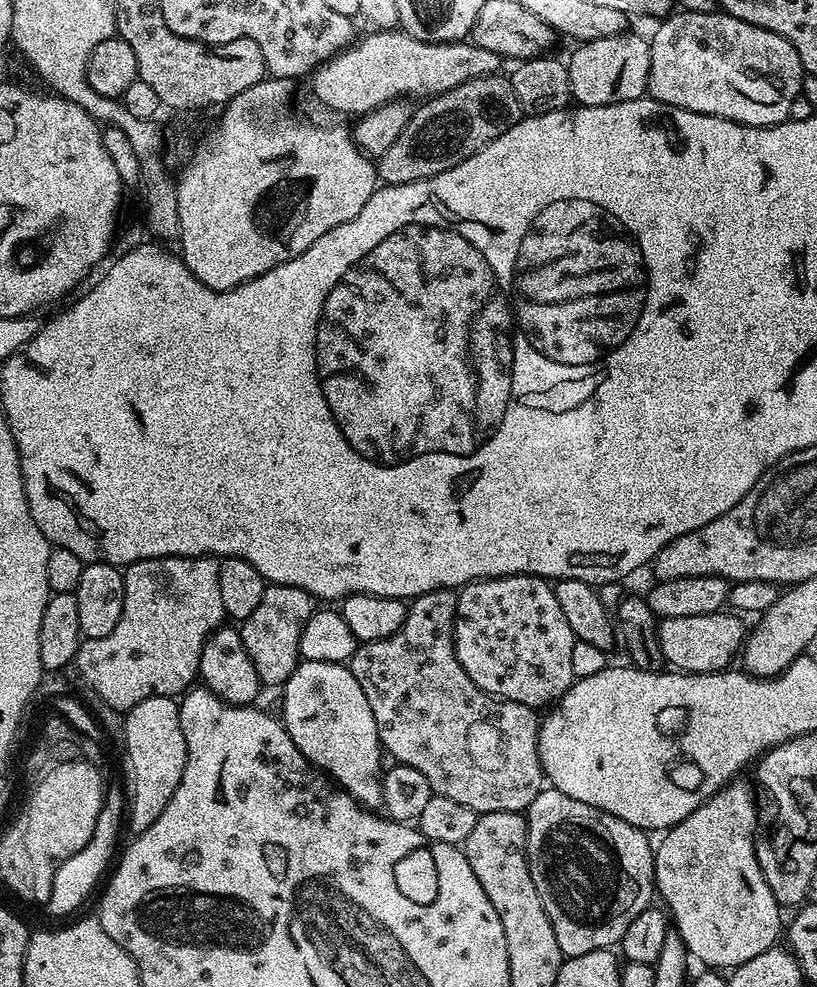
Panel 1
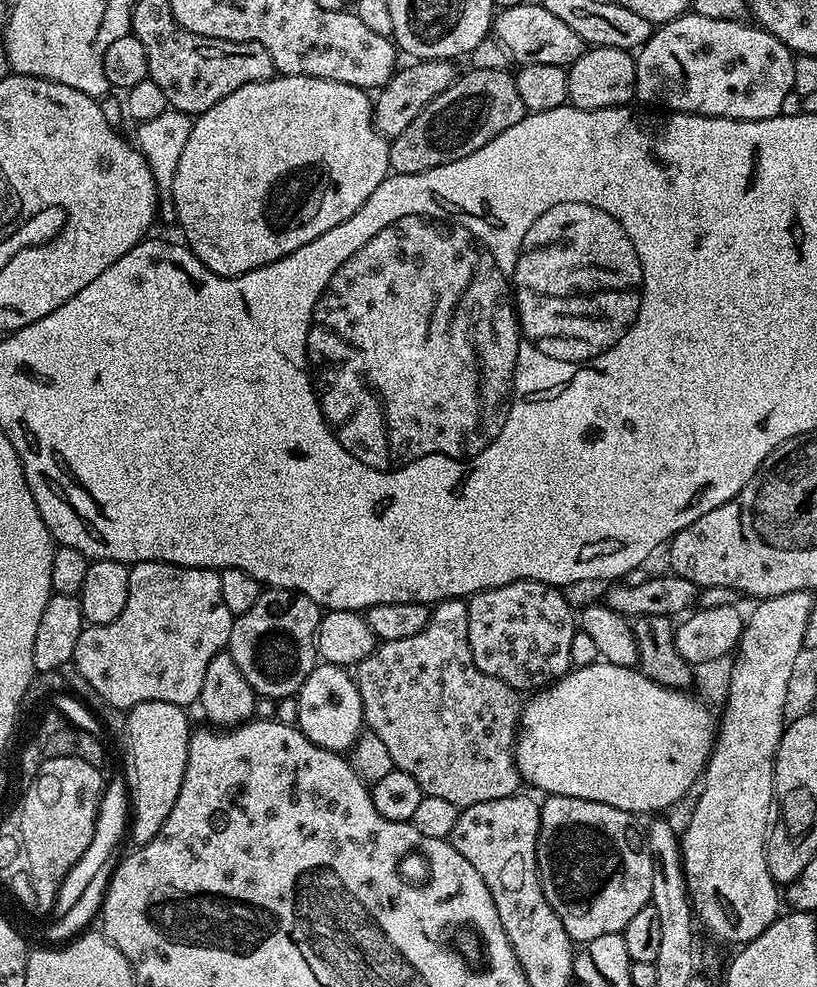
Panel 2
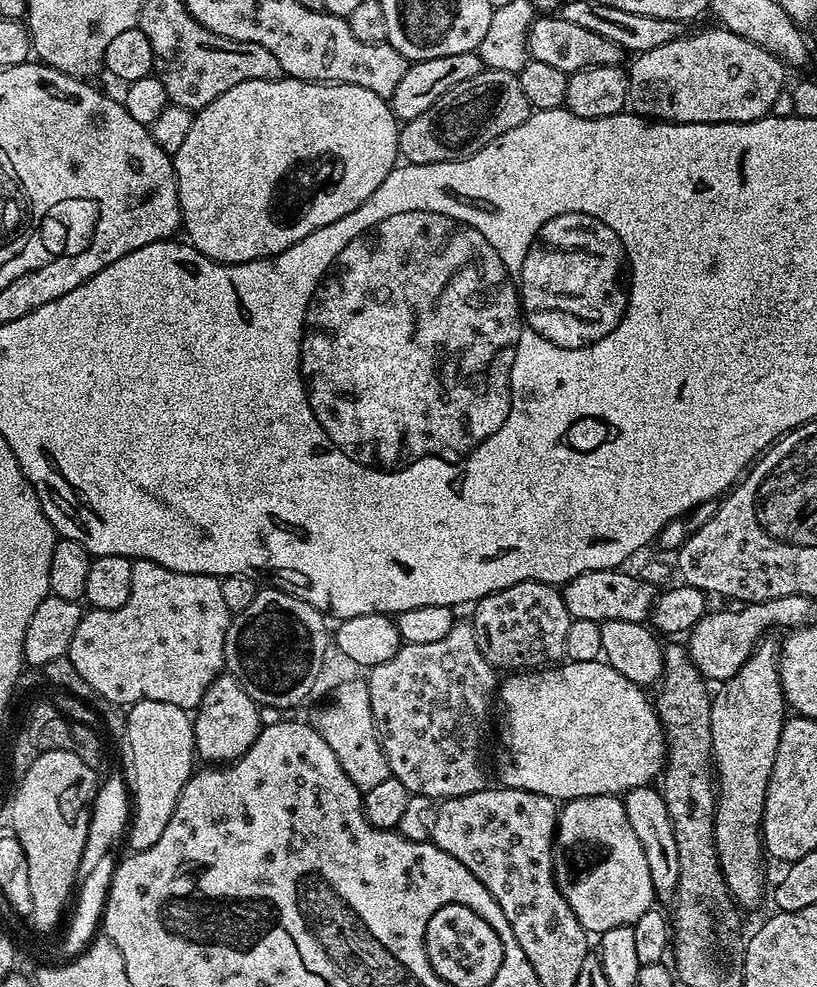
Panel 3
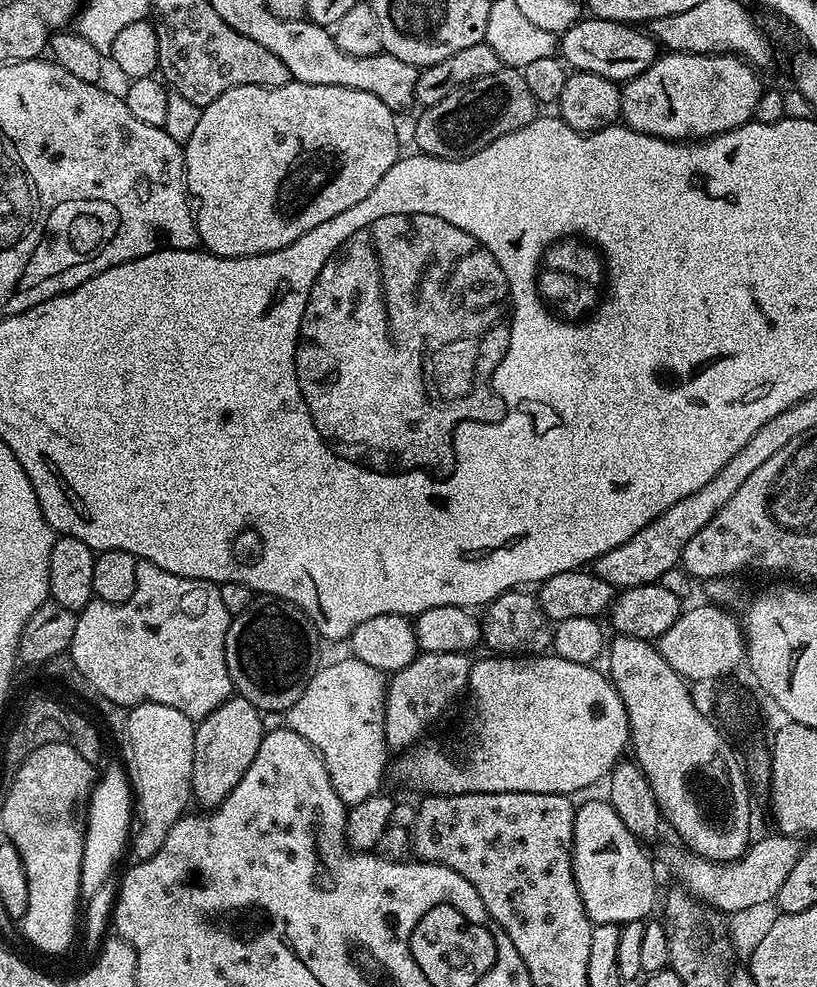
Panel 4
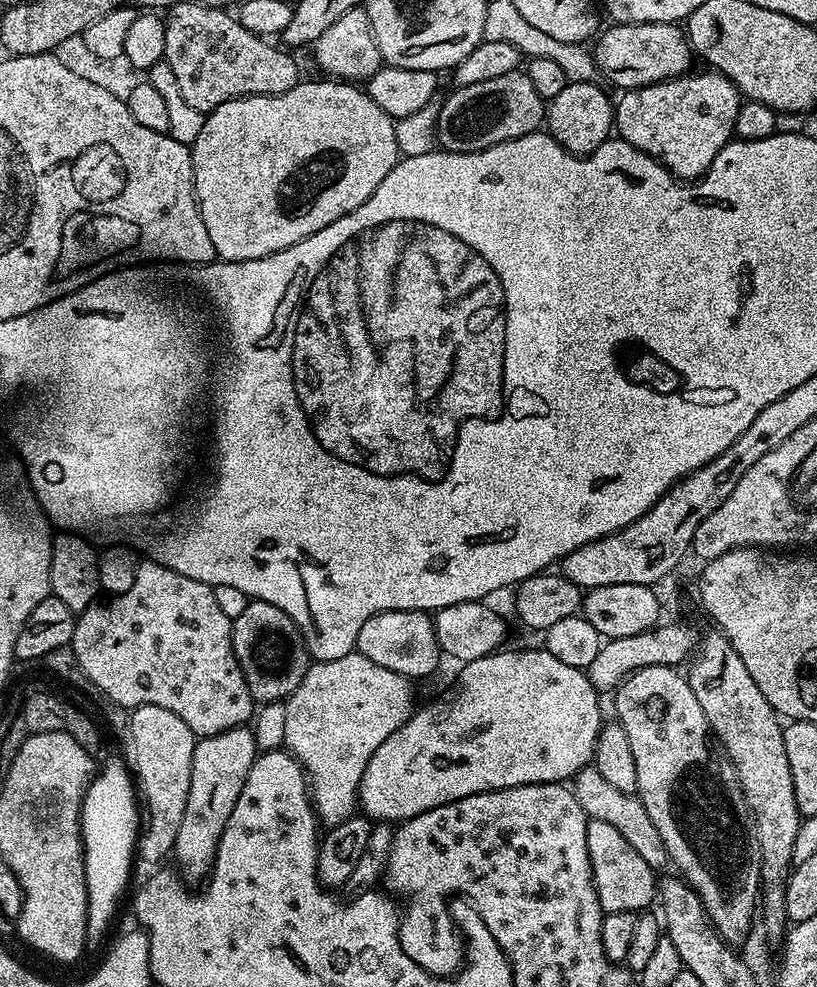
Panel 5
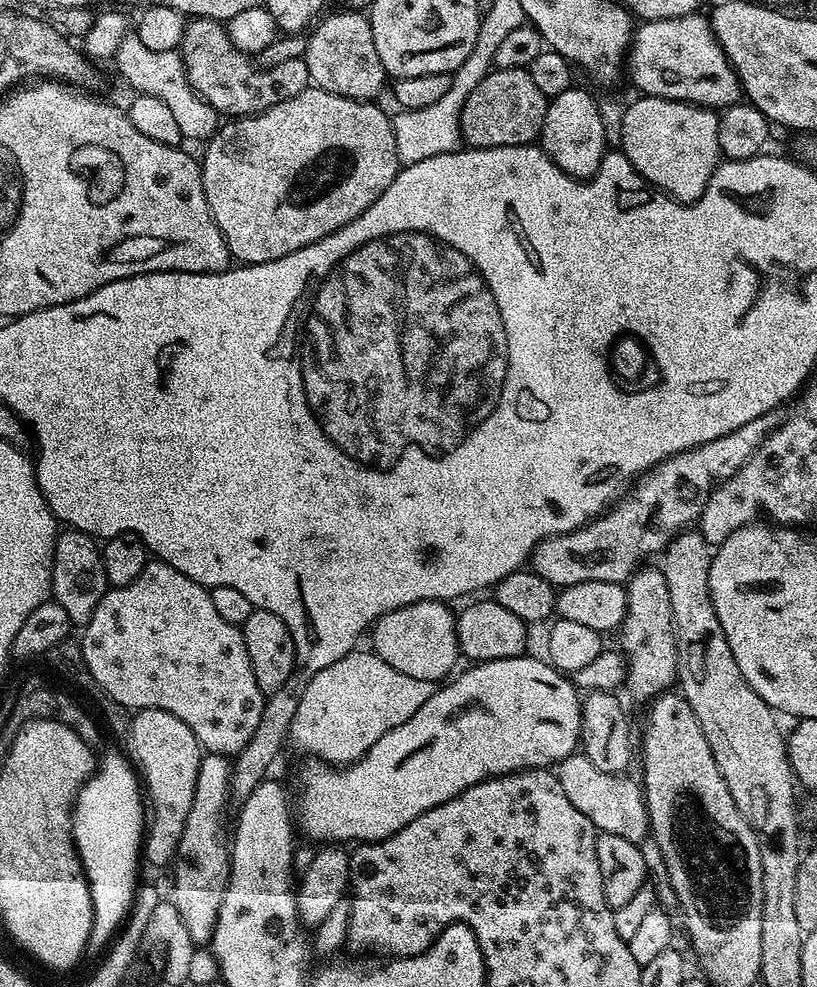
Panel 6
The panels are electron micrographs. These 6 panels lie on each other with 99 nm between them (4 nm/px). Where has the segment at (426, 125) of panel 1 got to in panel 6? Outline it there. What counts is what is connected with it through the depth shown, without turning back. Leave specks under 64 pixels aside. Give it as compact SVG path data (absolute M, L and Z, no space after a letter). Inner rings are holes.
M496 68L466 98L460 115L460 139L469 148L522 146L539 141L548 101L549 97L538 90L527 68Z

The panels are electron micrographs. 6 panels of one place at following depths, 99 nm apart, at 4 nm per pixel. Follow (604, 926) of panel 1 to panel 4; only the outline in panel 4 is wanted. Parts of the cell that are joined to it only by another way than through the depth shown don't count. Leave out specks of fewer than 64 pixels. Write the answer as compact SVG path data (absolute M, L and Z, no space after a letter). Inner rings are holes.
M607 799L588 800L576 808L574 818L574 834L572 835L572 873L578 886L578 894L582 898L582 906L593 924L625 925L635 920L644 920L652 907L657 907L656 872L644 853L645 845L637 836L626 830L626 822L618 818L614 806Z

